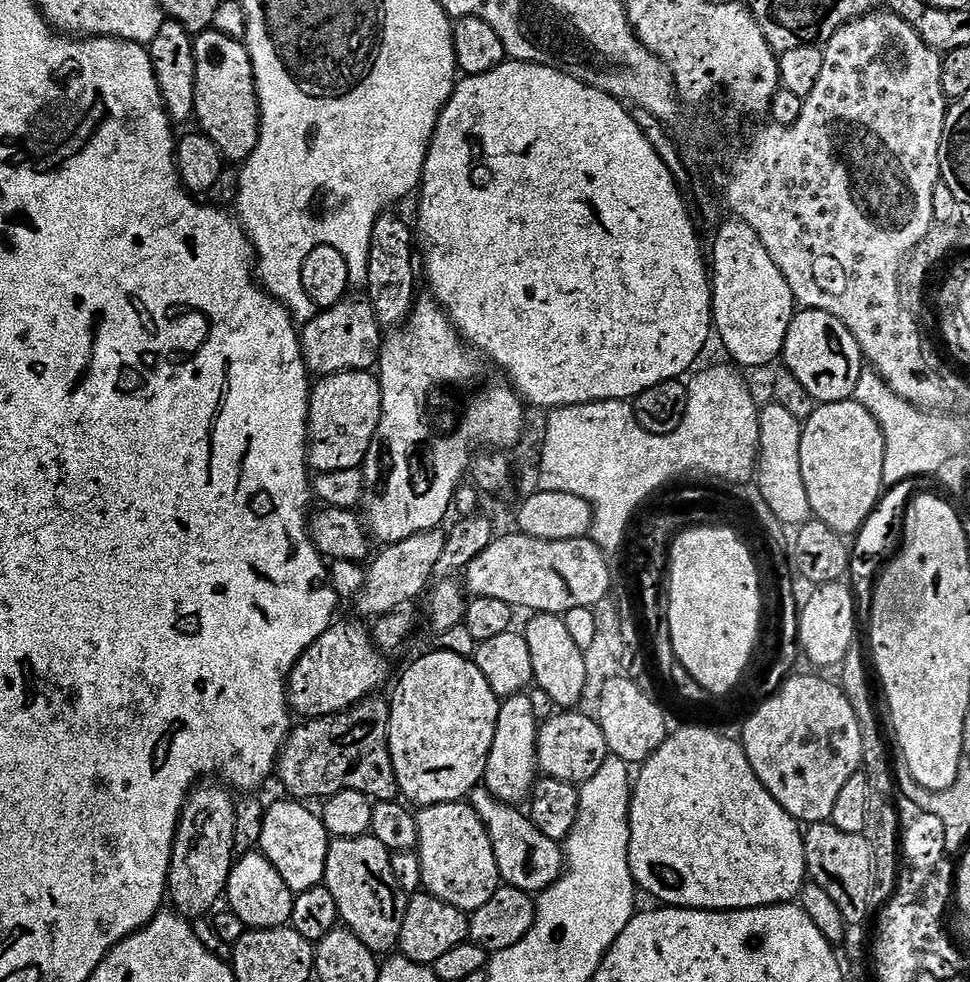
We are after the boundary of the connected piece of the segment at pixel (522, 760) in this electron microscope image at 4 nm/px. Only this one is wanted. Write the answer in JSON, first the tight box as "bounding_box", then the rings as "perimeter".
{"bounding_box":[483,695,538,802],"perimeter":[[[531,695],[509,696],[500,705],[498,722],[494,730],[494,742],[488,752],[488,765],[484,771],[483,783],[497,800],[520,802],[524,795],[533,791],[538,780],[536,762],[536,737],[538,719],[532,709]]]}

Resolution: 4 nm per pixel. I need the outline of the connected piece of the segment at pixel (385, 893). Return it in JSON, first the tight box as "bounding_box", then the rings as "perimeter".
{"bounding_box":[324,834,406,954],"perimeter":[[[371,834],[358,838],[341,836],[328,846],[324,884],[334,894],[340,920],[348,923],[347,931],[354,933],[374,954],[397,947],[404,921],[406,896],[400,893],[392,860],[393,853]]]}

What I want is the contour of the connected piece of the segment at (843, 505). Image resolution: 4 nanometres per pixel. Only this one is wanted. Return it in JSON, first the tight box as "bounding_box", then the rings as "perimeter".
{"bounding_box":[800,398,886,534],"perimeter":[[[849,398],[833,404],[822,404],[803,425],[800,433],[800,477],[812,507],[813,517],[841,534],[860,531],[881,503],[880,495],[886,492],[885,435],[878,426],[874,414],[859,399]]]}

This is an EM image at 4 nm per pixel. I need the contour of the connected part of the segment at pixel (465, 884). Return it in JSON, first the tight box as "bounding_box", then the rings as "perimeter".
{"bounding_box":[415,803,502,914],"perimeter":[[[471,803],[435,804],[420,808],[415,818],[420,831],[420,880],[428,887],[425,889],[465,914],[486,906],[502,881],[488,837],[488,827]]]}

